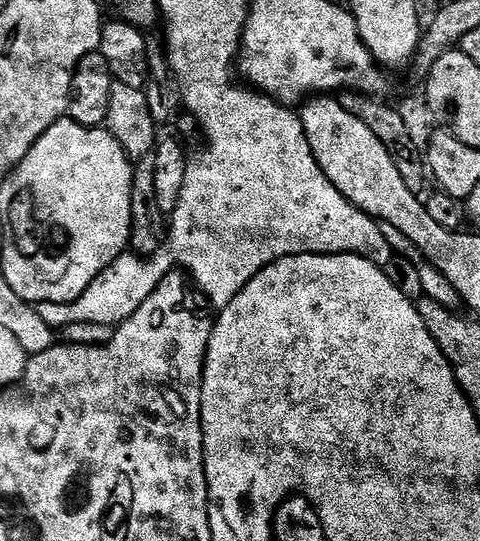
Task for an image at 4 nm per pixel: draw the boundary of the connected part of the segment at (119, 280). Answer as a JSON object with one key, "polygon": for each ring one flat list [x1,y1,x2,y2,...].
{"polygon":[[127,251,117,257,103,273,75,301,56,303,55,301,37,302,36,308,40,319,48,323,51,329,61,331,65,325,110,325,117,327,132,316,144,298,153,293,158,282,164,276,164,268,158,259,143,259,133,252]]}

